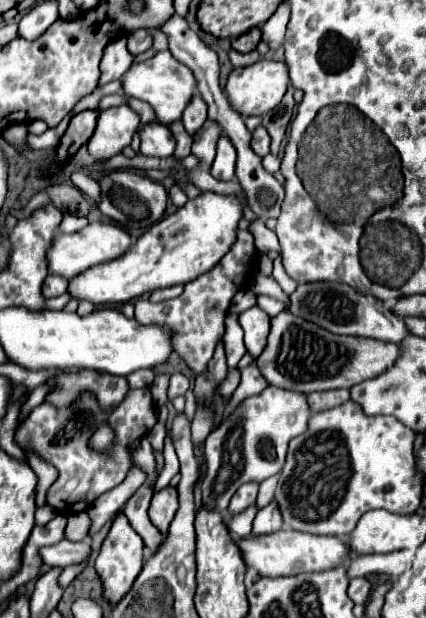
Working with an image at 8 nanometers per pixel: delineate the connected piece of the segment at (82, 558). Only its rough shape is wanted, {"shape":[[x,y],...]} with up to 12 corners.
{"shape":[[61,540],[41,548],[47,566],[83,564],[93,558],[89,542]]}

